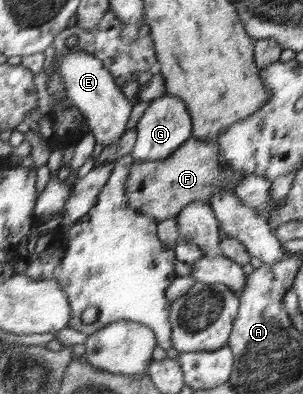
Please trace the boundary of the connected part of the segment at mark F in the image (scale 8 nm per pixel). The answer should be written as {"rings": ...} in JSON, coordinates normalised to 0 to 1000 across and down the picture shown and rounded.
{"rings":[[[627,350],[545,406],[446,409],[416,457],[416,510],[406,518],[521,561],[551,558],[637,513],[690,518],[710,487],[736,472],[766,482],[805,444],[802,434],[736,421],[716,365]]]}

